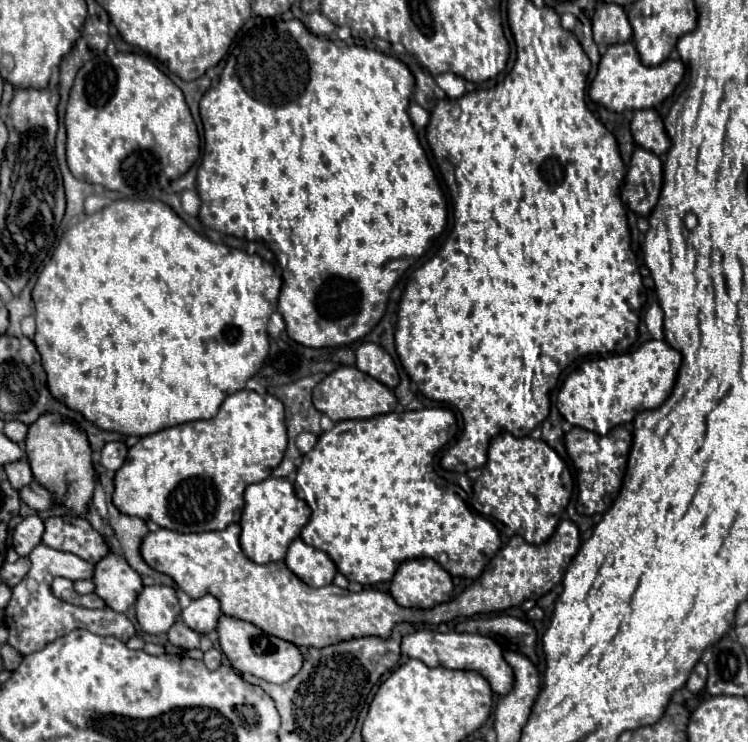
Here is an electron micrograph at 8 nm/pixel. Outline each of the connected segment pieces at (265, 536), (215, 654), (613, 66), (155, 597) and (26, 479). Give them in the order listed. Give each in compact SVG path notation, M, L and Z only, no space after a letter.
M269 477L245 489L245 509L241 515L241 549L255 563L281 561L293 539L299 537L307 519L311 517L309 505L299 499L287 479Z
M209 649L209 651L205 653L203 661L205 661L205 665L207 665L211 671L215 671L215 669L223 663L223 653L221 653L219 649Z
M631 41L609 45L607 53L601 57L599 71L589 87L589 99L615 113L621 113L627 109L651 109L663 103L675 91L675 87L683 79L683 73L685 73L683 63L673 59L667 59L657 67L645 67L639 61L639 55Z
M165 585L145 587L139 593L135 607L141 629L153 635L167 633L181 613L175 591Z
M23 457L23 459L19 459L19 461L15 461L15 463L7 463L3 469L5 469L7 477L9 477L9 483L11 483L15 489L25 487L27 483L31 483L31 481L33 481L31 467L29 467L29 463L27 463L27 459L25 459L25 457Z

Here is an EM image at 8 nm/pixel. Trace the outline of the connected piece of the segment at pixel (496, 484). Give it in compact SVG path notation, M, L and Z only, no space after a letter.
M503 433L499 437L495 437L489 445L487 457L489 459L481 469L481 477L475 481L475 487L473 487L475 511L485 517L495 517L495 519L503 521L517 535L521 535L527 543L533 543L533 545L545 543L553 535L555 527L559 525L561 513L567 507L571 491L573 491L573 479L571 479L571 473L569 473L567 465L563 463L563 459L545 441L535 441L531 437L517 439L511 433Z

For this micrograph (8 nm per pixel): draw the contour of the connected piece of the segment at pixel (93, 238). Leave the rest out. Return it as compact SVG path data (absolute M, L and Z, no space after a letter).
M119 199L119 201L113 201L111 205L107 205L105 209L97 211L95 215L87 215L83 221L79 221L77 225L73 225L71 229L65 231L65 235L61 237L55 253L51 255L51 261L45 265L45 269L41 271L35 287L33 287L33 303L35 303L35 319L37 319L37 333L33 337L33 343L35 347L39 349L41 353L41 363L43 363L43 369L47 373L47 387L51 391L51 395L61 401L63 405L67 405L69 409L73 411L79 411L87 421L91 421L93 425L97 425L99 429L105 429L105 431L117 431L117 433L123 433L123 435L137 435L137 437L143 437L143 435L151 435L151 433L157 433L161 429L167 429L167 427L173 427L173 425L179 425L179 423L187 423L187 421L197 421L197 419L211 419L217 415L223 399L235 391L241 391L245 389L245 383L253 377L264 365L268 352L269 352L269 335L267 333L267 324L269 321L269 315L275 311L275 303L277 303L277 297L279 297L281 289L281 277L275 273L273 265L267 263L265 259L262 259L259 255L250 255L240 249L232 249L227 245L217 245L213 241L209 241L207 237L201 237L199 233L195 233L169 205L165 205L163 201L141 201L141 199Z

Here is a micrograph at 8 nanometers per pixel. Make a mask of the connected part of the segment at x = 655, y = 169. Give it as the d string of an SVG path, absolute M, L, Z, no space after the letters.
M637 147L623 181L623 201L631 211L647 217L659 199L661 185L663 165L659 157Z

